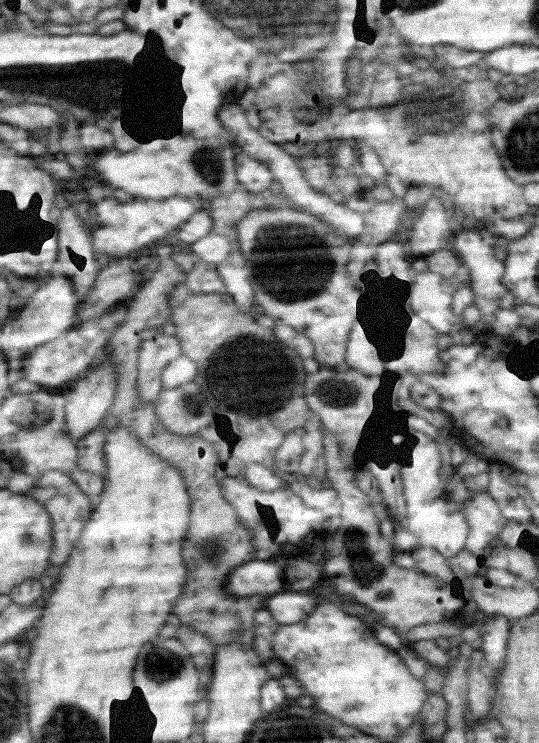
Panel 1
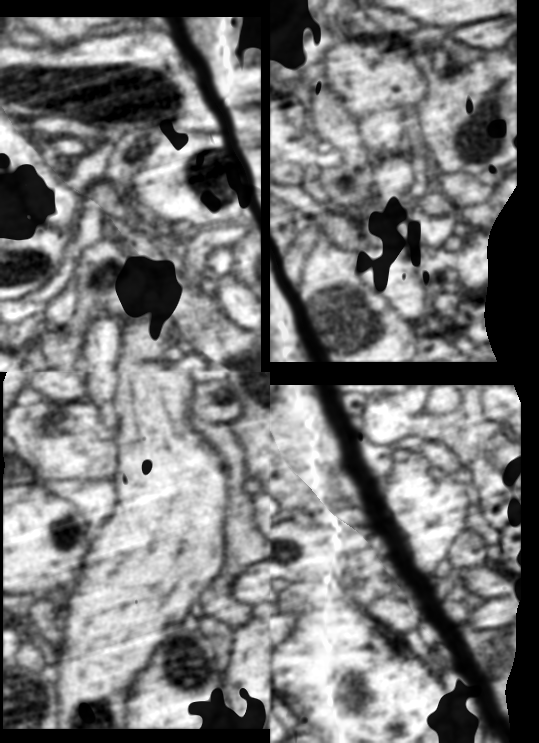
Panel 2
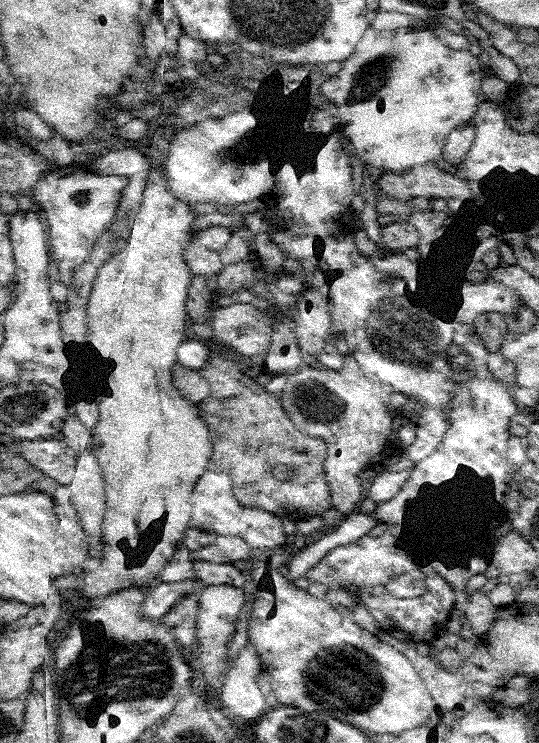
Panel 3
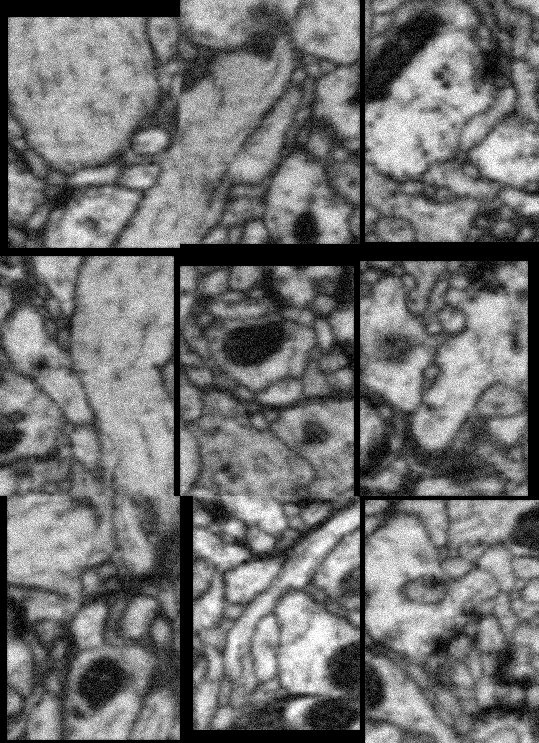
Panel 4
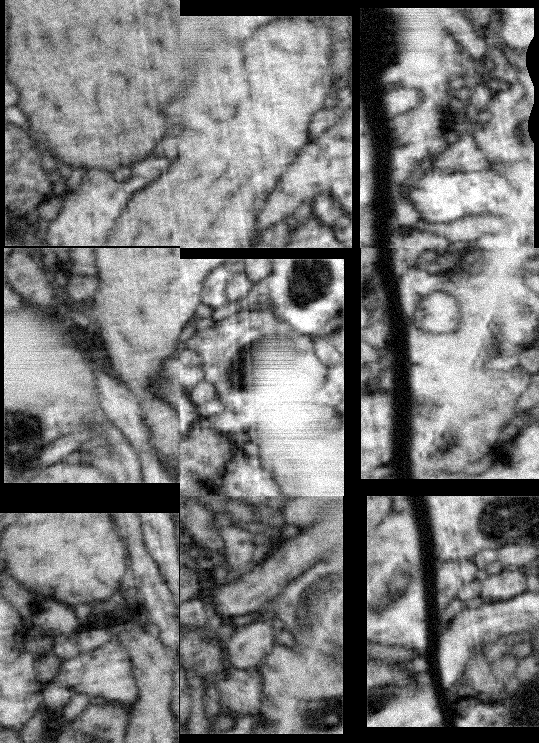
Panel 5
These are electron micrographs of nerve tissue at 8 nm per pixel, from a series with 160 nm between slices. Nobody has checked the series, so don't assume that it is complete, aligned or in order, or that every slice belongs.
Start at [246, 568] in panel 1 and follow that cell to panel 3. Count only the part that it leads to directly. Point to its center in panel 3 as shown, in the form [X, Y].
[162, 597]

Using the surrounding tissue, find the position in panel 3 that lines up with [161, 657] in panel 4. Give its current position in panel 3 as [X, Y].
[150, 660]

